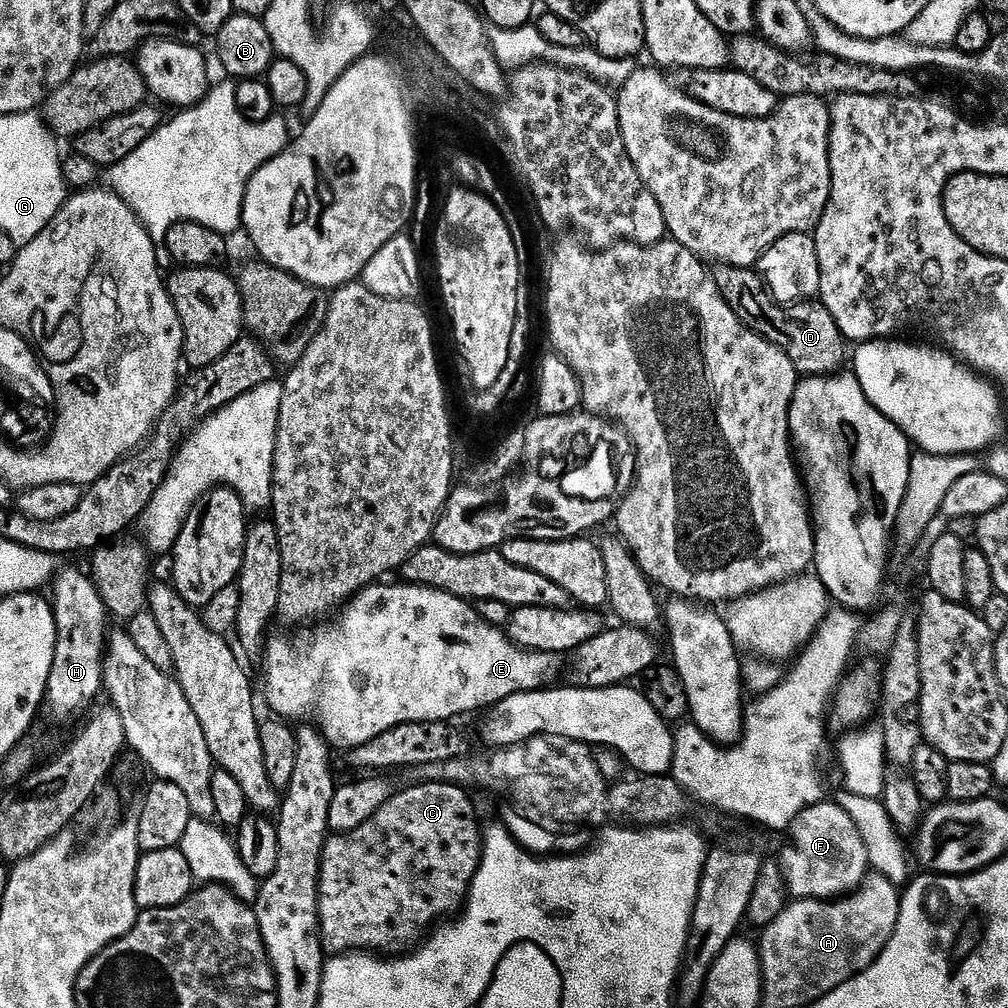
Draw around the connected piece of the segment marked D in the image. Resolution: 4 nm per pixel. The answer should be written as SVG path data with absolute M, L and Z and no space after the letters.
M731 266L721 267L719 271L715 273L716 285L722 298L726 298L726 306L730 306L730 310L734 310L734 314L738 314L738 318L751 332L756 332L762 339L771 342L775 348L781 348L790 358L790 362L794 362L797 373L804 376L831 376L843 369L840 367L846 364L846 356L844 360L846 341L838 330L838 322L834 322L830 310L826 310L824 304L819 302L801 302L791 306L778 304L768 295L768 290L765 288L763 280L760 279L759 271Z

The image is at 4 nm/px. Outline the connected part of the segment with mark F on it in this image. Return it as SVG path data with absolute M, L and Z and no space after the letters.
M821 802L808 808L786 830L788 841L780 848L778 863L784 875L784 887L789 897L797 900L834 900L847 896L858 887L869 875L870 865L866 846L862 842L862 834L858 834L858 826L850 819L850 814L840 808L839 803Z

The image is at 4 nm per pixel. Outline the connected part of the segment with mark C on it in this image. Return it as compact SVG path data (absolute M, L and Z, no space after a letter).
M431 783L416 784L413 788L408 788L405 792L398 793L397 796L396 793L389 795L388 801L369 820L362 822L362 826L358 826L352 832L329 835L325 839L324 853L320 856L320 900L318 907L320 918L318 931L325 953L347 954L353 950L367 950L372 954L392 954L395 953L392 952L395 948L404 948L400 950L411 949L425 935L424 927L427 924L433 923L432 925L435 925L445 918L451 917L467 901L468 887L472 885L472 879L480 865L482 824L476 821L476 808L472 805L471 798L468 797L471 795L461 788L459 784Z

